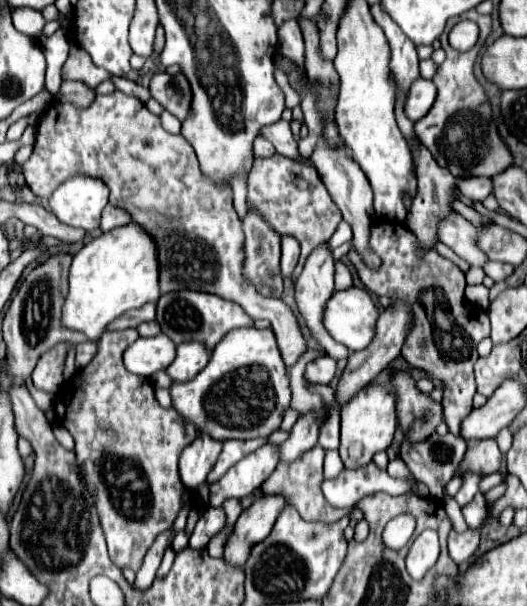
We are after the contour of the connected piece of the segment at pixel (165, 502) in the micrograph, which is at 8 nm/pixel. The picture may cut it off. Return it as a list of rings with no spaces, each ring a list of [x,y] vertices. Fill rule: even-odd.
[[[123,329],[123,331],[109,331],[97,343],[97,355],[91,363],[77,371],[69,381],[67,387],[63,383],[61,391],[57,393],[55,401],[55,415],[59,413],[59,423],[73,435],[75,439],[75,455],[79,471],[87,483],[87,489],[93,493],[97,515],[107,539],[109,557],[117,567],[131,567],[137,569],[143,565],[143,557],[155,539],[171,529],[175,517],[183,507],[183,493],[185,487],[179,479],[177,461],[183,449],[193,443],[197,437],[197,429],[187,423],[173,407],[163,409],[155,401],[153,385],[149,379],[129,373],[123,367],[123,351],[139,337],[137,329]]]

